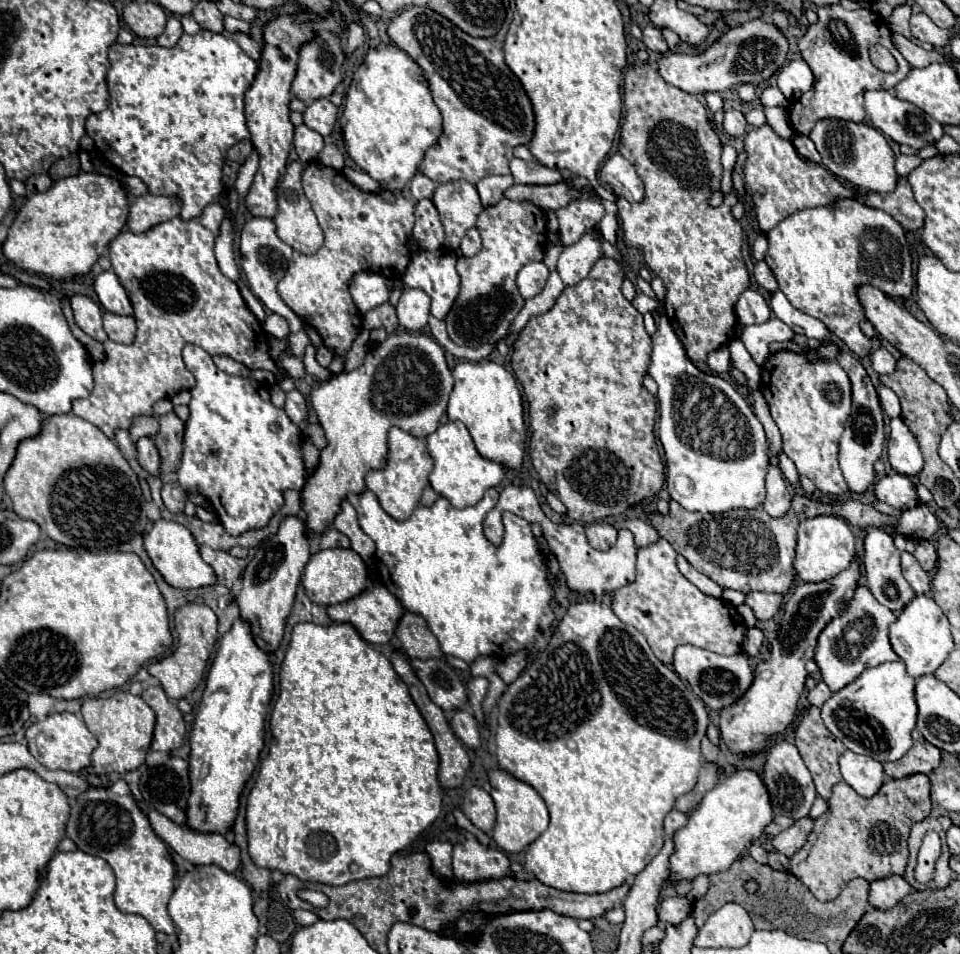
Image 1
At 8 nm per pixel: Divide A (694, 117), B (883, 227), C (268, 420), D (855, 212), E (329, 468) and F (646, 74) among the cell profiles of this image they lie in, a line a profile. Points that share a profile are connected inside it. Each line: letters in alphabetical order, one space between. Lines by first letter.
A F
B D
C
E

